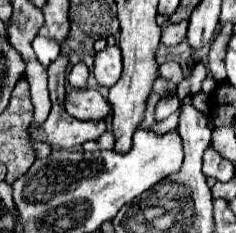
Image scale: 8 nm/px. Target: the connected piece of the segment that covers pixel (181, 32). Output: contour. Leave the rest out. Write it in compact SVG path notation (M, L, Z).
M187 21L171 23L167 29L163 29L161 43L165 43L165 45L179 45L185 37L187 37Z

